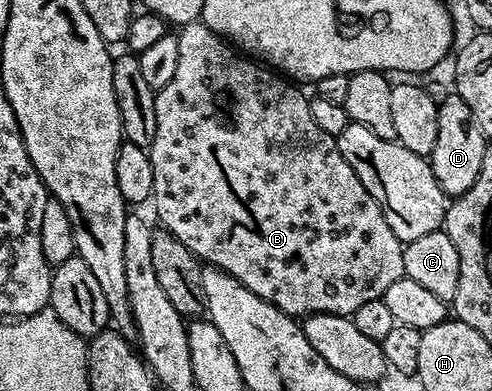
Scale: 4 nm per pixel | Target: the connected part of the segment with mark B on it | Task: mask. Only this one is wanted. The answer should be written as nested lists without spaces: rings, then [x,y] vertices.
[[[201,22],[182,25],[177,35],[179,37],[177,70],[170,82],[156,91],[157,134],[153,134],[153,142],[149,149],[153,166],[151,195],[155,212],[163,223],[160,225],[169,234],[173,234],[177,242],[189,246],[192,254],[199,257],[204,265],[228,272],[230,276],[237,278],[237,282],[253,290],[257,298],[277,306],[277,310],[292,318],[306,318],[315,312],[350,316],[357,310],[357,306],[383,297],[385,290],[389,290],[390,284],[397,282],[404,275],[404,241],[399,240],[397,234],[393,234],[389,222],[385,222],[385,214],[381,206],[375,201],[373,194],[369,194],[369,190],[361,186],[361,178],[357,178],[353,166],[349,166],[349,162],[341,158],[336,137],[321,130],[313,120],[313,115],[310,113],[310,99],[307,96],[303,97],[303,92],[299,89],[302,87],[296,86],[290,79],[284,78],[270,67],[240,54],[228,41],[213,30],[209,30]]]

